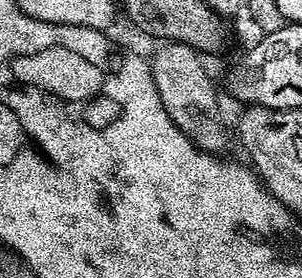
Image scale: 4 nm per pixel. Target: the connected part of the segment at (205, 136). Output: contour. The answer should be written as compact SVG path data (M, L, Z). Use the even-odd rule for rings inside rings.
M182 42L158 45L151 59L151 69L159 100L167 108L167 116L200 150L221 152L225 146L225 126L217 115L217 90L205 71L206 59Z

